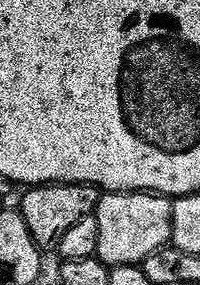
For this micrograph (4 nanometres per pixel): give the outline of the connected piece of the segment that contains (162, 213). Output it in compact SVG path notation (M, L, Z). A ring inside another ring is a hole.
M148 193L102 194L95 212L99 221L99 249L96 258L114 267L135 267L156 251L170 246L173 238L173 199Z

